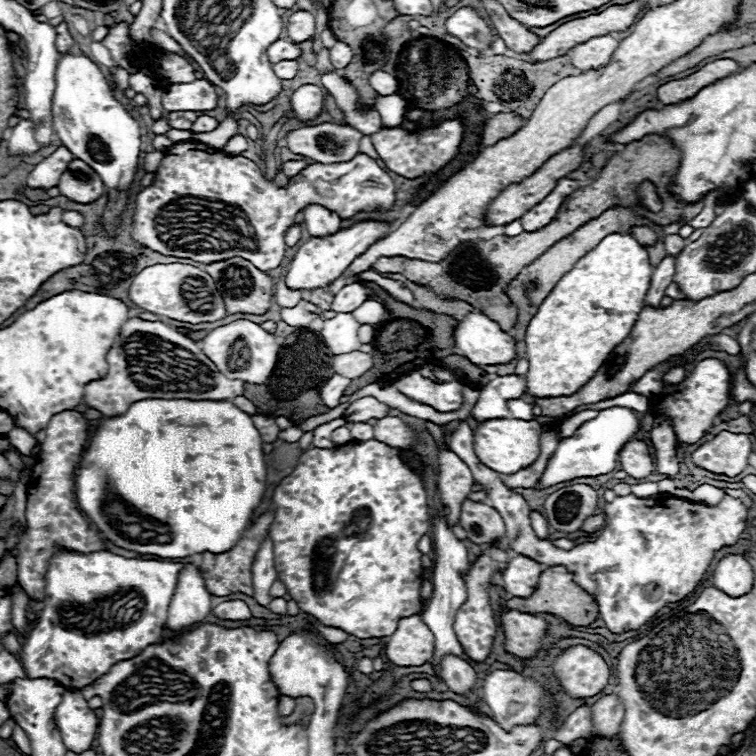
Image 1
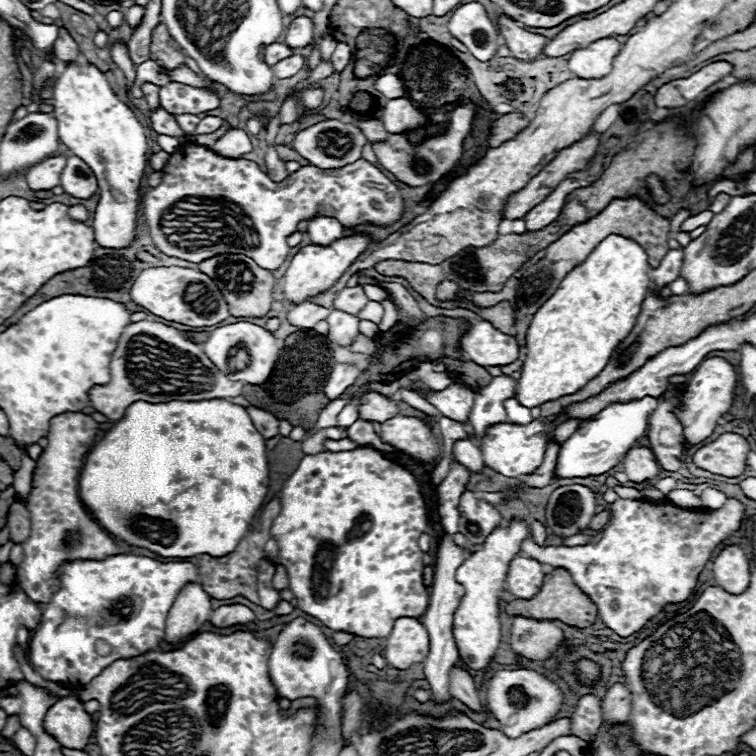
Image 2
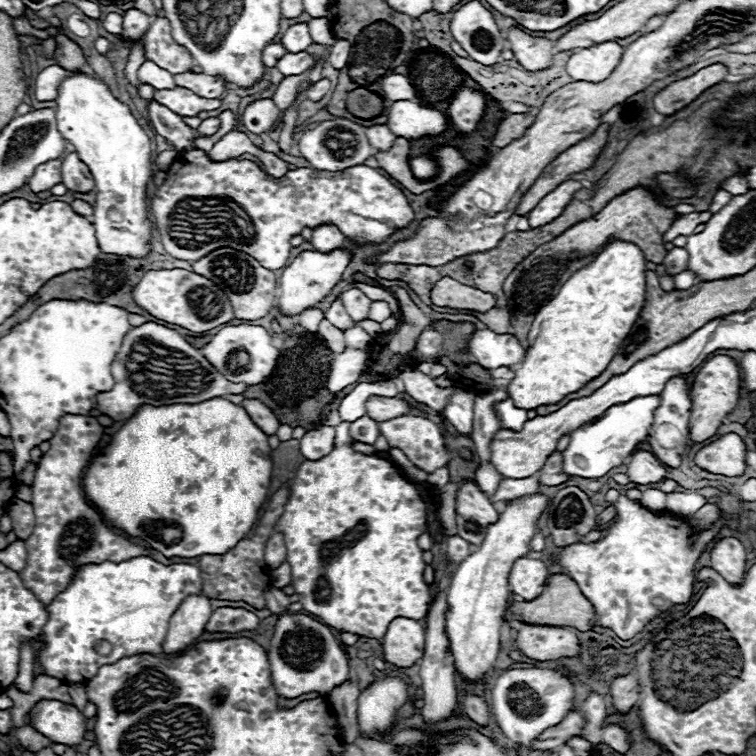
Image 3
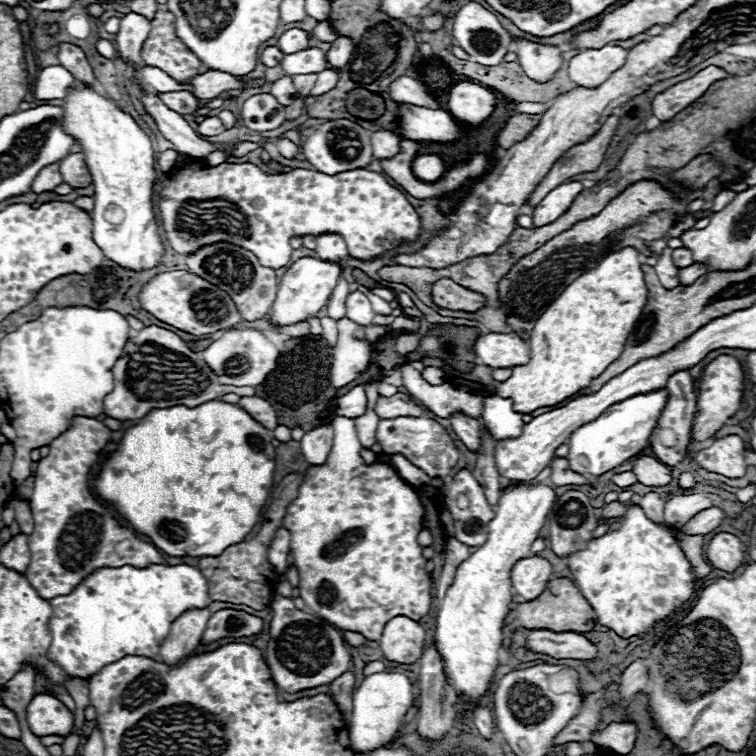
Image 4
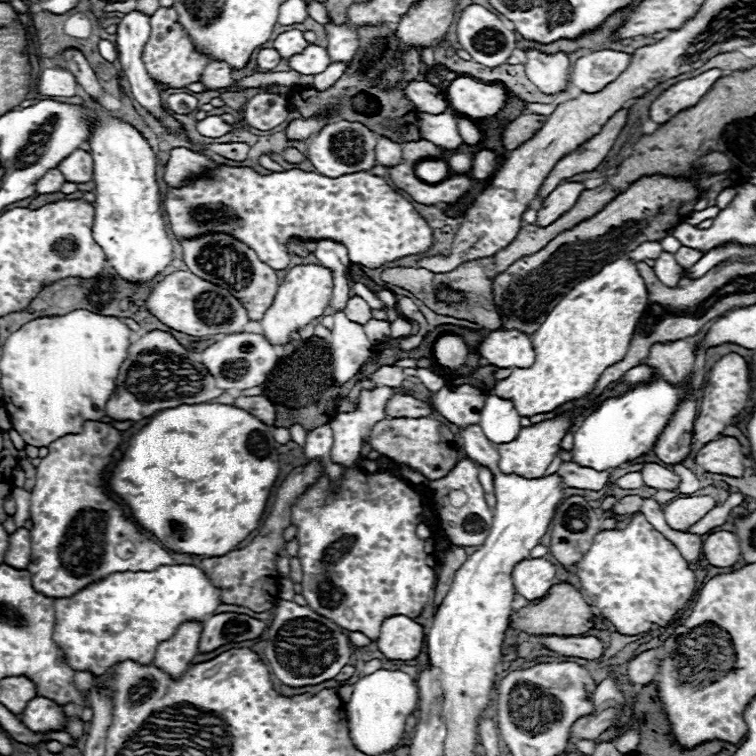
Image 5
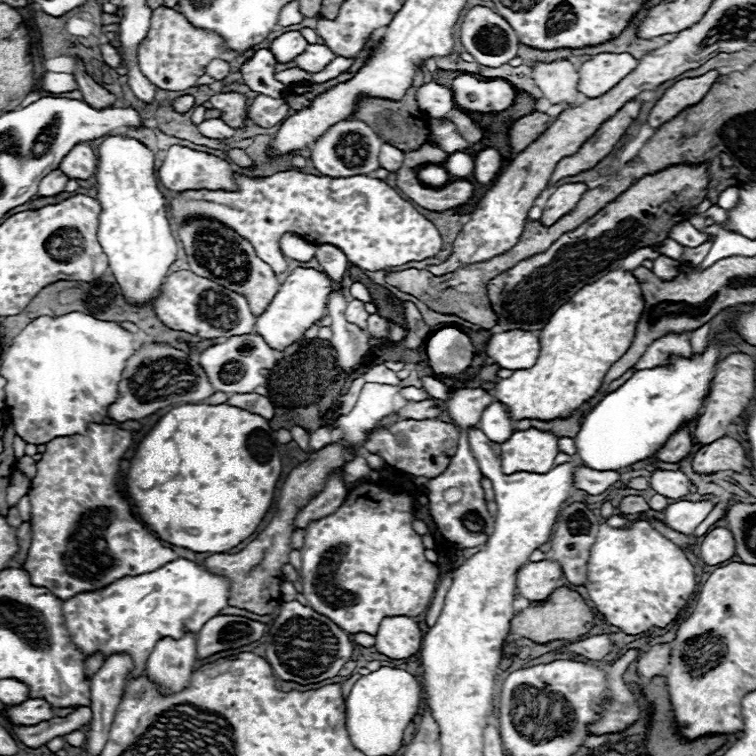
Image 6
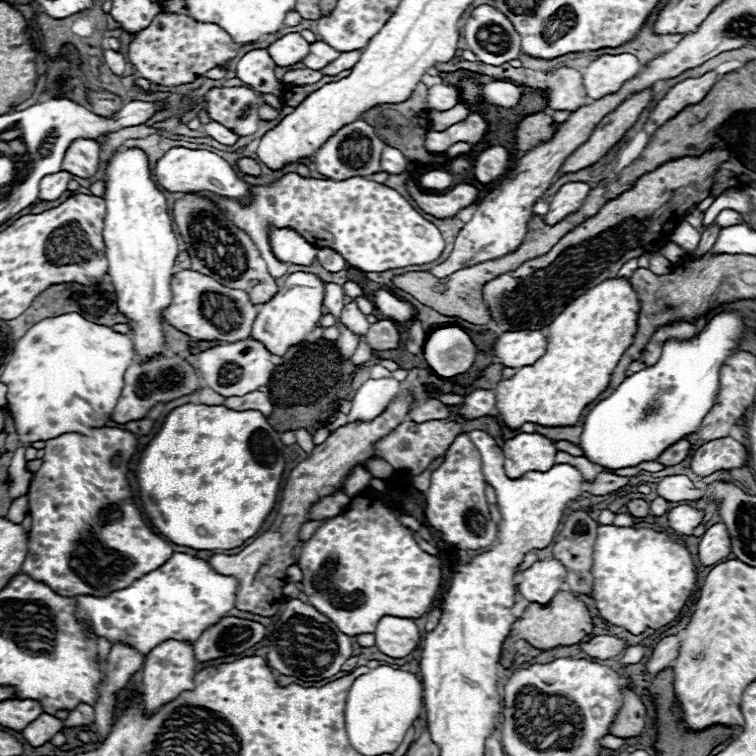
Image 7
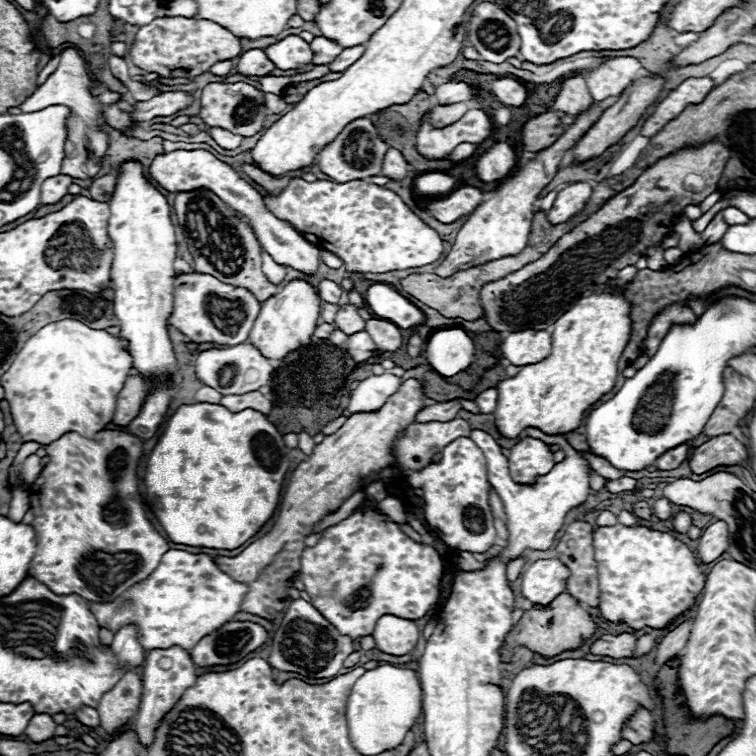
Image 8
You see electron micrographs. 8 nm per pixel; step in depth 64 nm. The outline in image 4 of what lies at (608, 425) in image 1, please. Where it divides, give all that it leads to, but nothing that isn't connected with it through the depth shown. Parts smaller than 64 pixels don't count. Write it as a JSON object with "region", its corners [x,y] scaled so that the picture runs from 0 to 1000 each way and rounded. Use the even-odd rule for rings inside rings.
{"region":[[[881,513],[854,521],[839,521],[823,532],[804,537],[788,556],[762,566],[751,582],[754,619],[770,627],[794,630],[820,616],[825,608],[847,601],[860,587],[860,577],[870,561],[870,550],[876,548],[876,540],[881,540],[884,524],[886,519]]]}

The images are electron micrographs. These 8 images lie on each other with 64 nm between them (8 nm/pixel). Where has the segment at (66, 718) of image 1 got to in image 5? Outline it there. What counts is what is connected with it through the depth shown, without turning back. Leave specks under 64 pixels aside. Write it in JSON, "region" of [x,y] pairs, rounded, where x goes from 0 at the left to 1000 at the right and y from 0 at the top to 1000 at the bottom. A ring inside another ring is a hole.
{"region":[[[48,921],[42,923],[32,942],[24,947],[29,958],[34,958],[40,966],[79,966],[82,958],[87,955],[87,947],[82,944],[82,934],[58,923],[58,921]]]}

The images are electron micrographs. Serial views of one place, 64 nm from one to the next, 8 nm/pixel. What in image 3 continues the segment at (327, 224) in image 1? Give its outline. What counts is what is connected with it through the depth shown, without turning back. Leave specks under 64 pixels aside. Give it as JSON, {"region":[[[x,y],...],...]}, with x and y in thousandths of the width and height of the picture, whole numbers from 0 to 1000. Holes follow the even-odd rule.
{"region":[[[423,299],[413,307],[413,323],[421,333],[439,333],[442,328],[455,328],[458,315],[444,299]]]}

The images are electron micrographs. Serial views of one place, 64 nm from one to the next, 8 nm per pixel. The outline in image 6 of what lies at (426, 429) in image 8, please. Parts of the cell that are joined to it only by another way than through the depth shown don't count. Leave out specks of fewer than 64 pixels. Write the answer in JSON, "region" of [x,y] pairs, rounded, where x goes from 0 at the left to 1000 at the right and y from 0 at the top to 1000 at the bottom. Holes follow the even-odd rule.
{"region":[[[529,556],[497,574],[484,585],[484,595],[500,601],[524,622],[532,622],[545,630],[566,630],[574,632],[590,622],[595,606],[603,598],[608,566],[598,558],[585,556]]]}

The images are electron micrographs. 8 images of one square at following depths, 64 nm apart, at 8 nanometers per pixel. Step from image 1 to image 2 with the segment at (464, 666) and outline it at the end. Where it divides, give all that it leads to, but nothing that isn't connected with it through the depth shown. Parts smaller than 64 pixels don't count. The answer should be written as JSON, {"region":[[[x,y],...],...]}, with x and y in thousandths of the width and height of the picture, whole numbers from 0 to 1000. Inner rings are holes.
{"region":[[[601,884],[595,892],[595,915],[601,923],[606,923],[611,931],[616,931],[624,942],[638,942],[640,931],[635,921],[630,918],[624,894],[616,884]]]}

